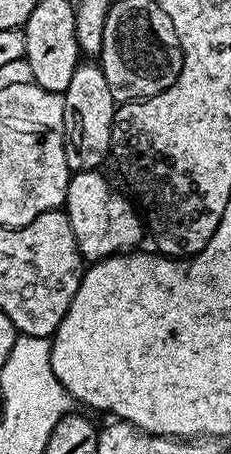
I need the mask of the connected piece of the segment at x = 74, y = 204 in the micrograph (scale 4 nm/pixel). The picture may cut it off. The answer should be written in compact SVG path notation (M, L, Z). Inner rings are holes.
M101 169L71 173L64 207L66 213L71 216L86 214L84 258L90 264L99 262L101 258L110 258L114 254L133 251L142 234L144 238L144 222L135 203L125 193L117 194L102 173Z

